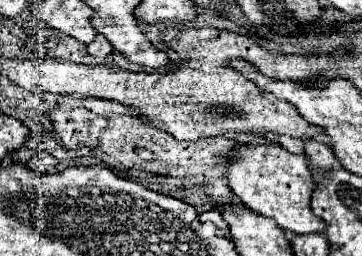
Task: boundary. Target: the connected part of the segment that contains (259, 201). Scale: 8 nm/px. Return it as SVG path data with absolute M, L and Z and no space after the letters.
M264 142L238 144L226 158L232 160L226 170L228 186L250 210L266 218L274 218L278 226L282 226L282 230L290 230L294 234L312 234L326 230L326 224L310 210L314 180L304 154L292 154L278 142Z

